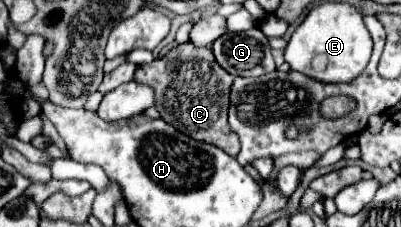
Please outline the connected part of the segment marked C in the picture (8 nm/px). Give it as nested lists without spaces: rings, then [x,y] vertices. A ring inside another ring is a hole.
[[[192,42],[178,44],[164,58],[138,66],[136,82],[154,90],[154,106],[160,112],[160,118],[172,124],[176,130],[194,140],[214,144],[232,156],[238,154],[238,136],[228,126],[230,88],[234,84],[234,76],[214,60],[212,46],[198,48]]]

